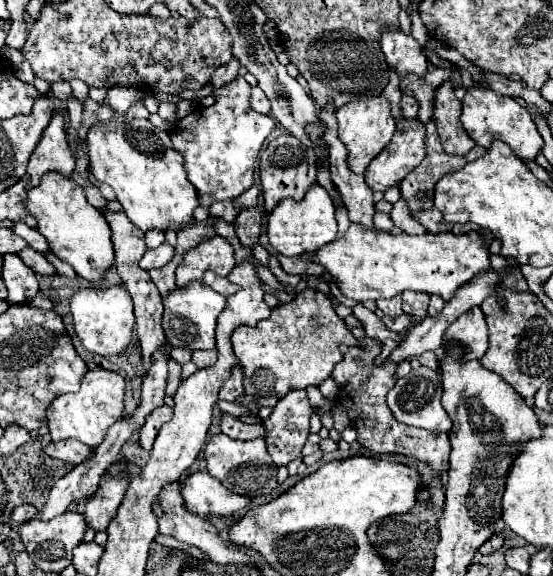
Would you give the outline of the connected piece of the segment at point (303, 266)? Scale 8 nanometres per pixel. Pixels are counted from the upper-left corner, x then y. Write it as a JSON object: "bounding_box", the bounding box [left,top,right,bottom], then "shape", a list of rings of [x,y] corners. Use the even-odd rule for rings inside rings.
{"bounding_box":[276,254,324,276],"shape":[[[312,254],[298,256],[298,258],[288,258],[288,256],[276,256],[276,258],[288,274],[312,274],[312,276],[324,274],[324,268],[312,262]]]}

